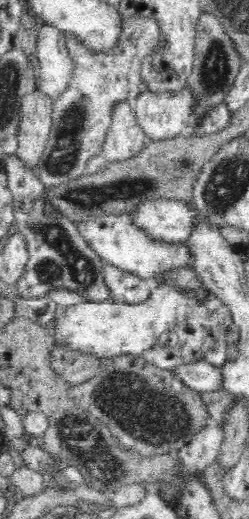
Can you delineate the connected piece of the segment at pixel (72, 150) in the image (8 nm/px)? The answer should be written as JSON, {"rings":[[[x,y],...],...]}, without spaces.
{"rings":[[[132,24],[123,25],[123,29],[118,45],[106,55],[87,53],[75,39],[65,37],[75,71],[68,89],[53,100],[51,135],[44,156],[38,163],[37,174],[46,187],[60,187],[80,179],[86,173],[88,161],[103,154],[117,108],[121,104],[133,104],[142,94],[142,65],[130,37]]]}

